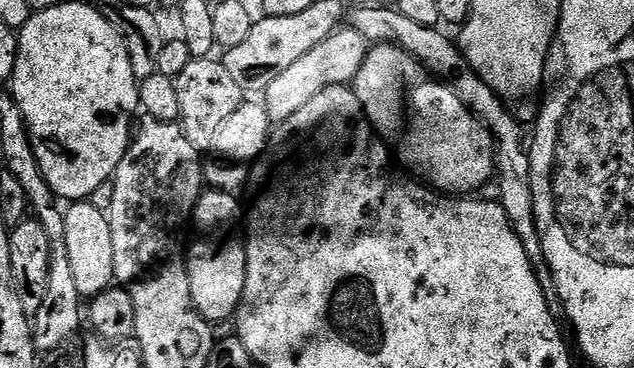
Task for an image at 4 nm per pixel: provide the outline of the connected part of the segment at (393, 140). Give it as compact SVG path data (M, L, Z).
M394 44L370 47L357 75L355 91L373 131L392 149L396 159L401 159L406 165L401 164L430 188L450 197L464 197L466 194L480 193L477 191L492 176L494 179L498 158L492 133L483 121L473 114L469 105L459 98L457 92L448 84L427 74L426 69L402 48L397 48Z

